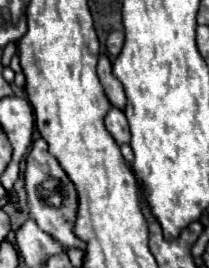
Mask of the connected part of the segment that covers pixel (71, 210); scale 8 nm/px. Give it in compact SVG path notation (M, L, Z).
M38 138L32 144L32 150L26 158L26 172L24 172L24 190L26 190L26 202L30 210L30 218L38 222L38 226L48 232L56 242L64 246L64 250L80 248L84 250L84 240L80 240L74 234L74 222L76 222L76 208L78 208L78 196L72 180L68 180L66 172L60 168L58 160L48 152L48 144Z

